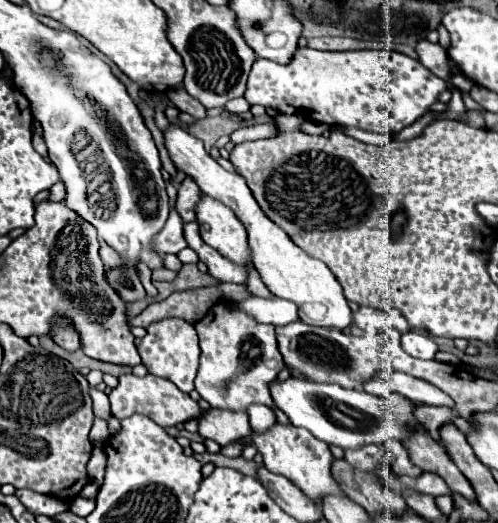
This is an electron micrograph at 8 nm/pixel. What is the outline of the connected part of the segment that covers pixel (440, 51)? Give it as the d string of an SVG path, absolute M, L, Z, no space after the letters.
M420 39L416 45L416 53L418 53L418 59L422 61L422 65L426 65L430 71L434 71L434 75L442 77L444 81L450 81L452 71L448 65L446 51L440 43L430 43L426 39Z

